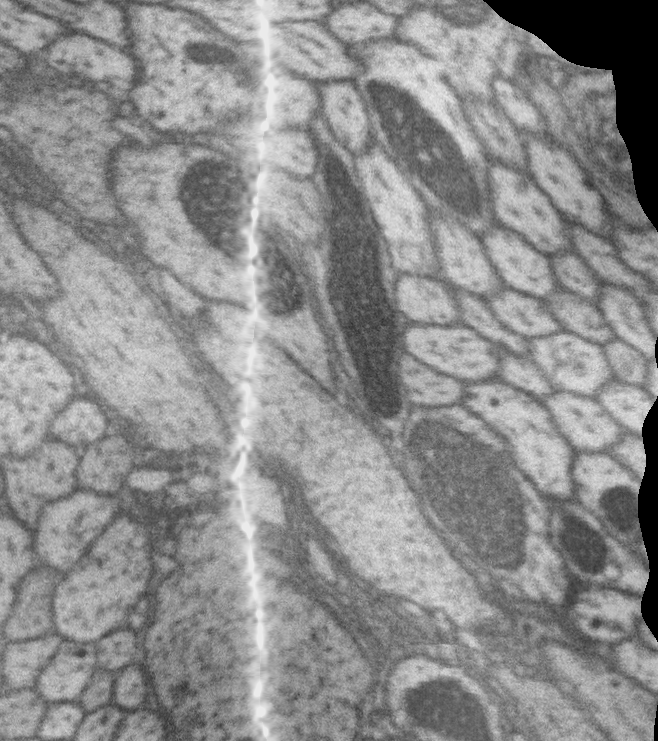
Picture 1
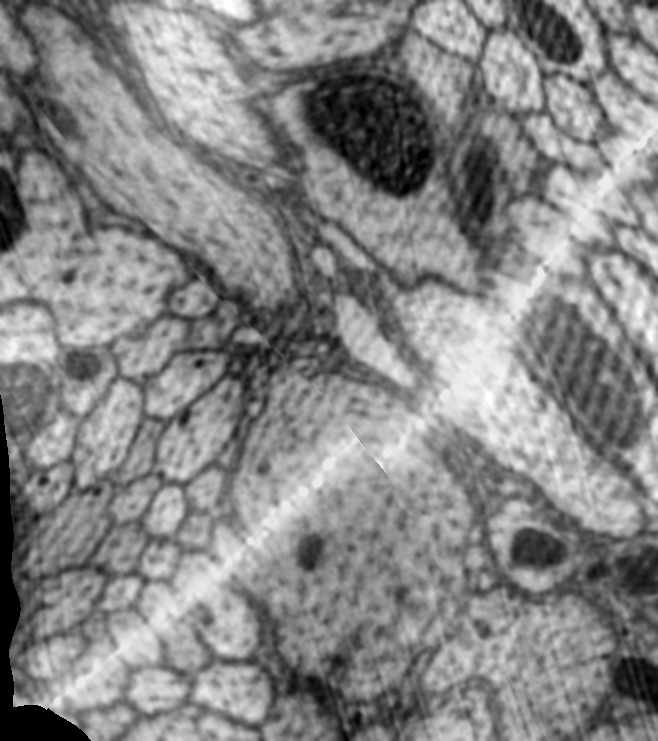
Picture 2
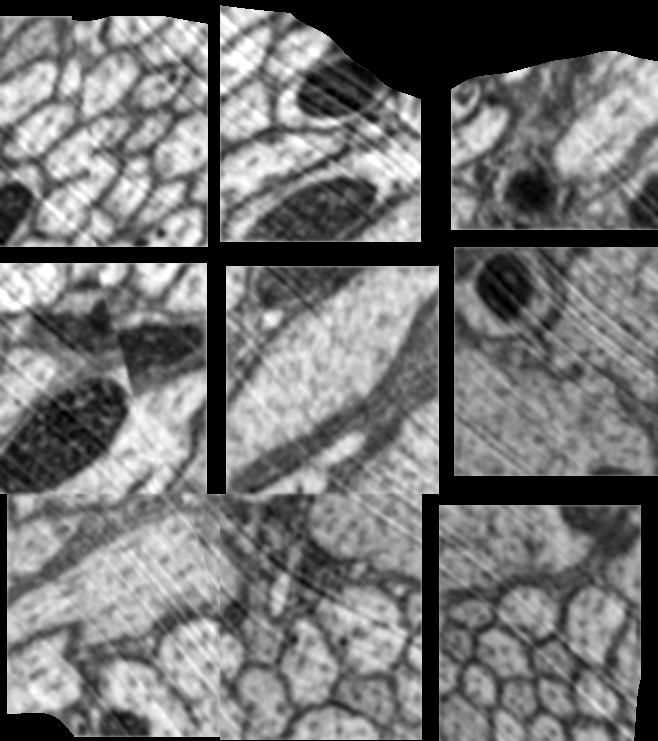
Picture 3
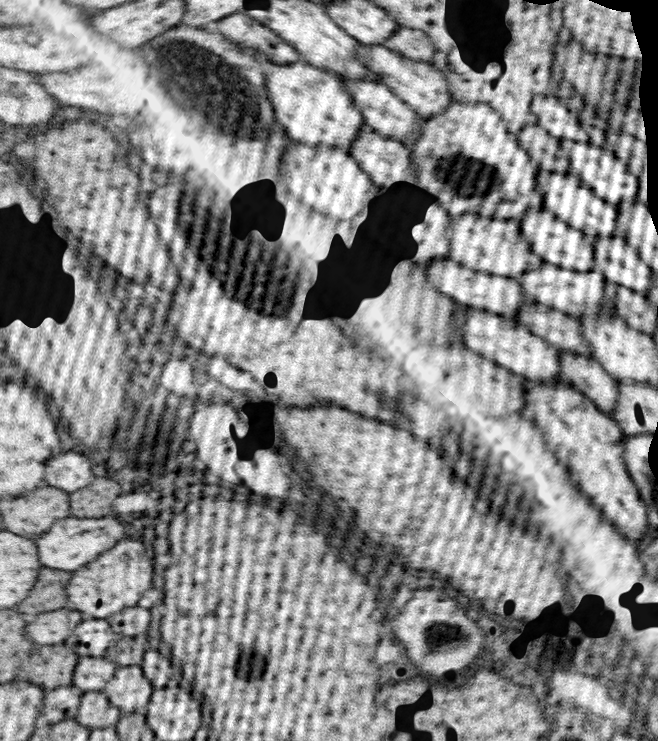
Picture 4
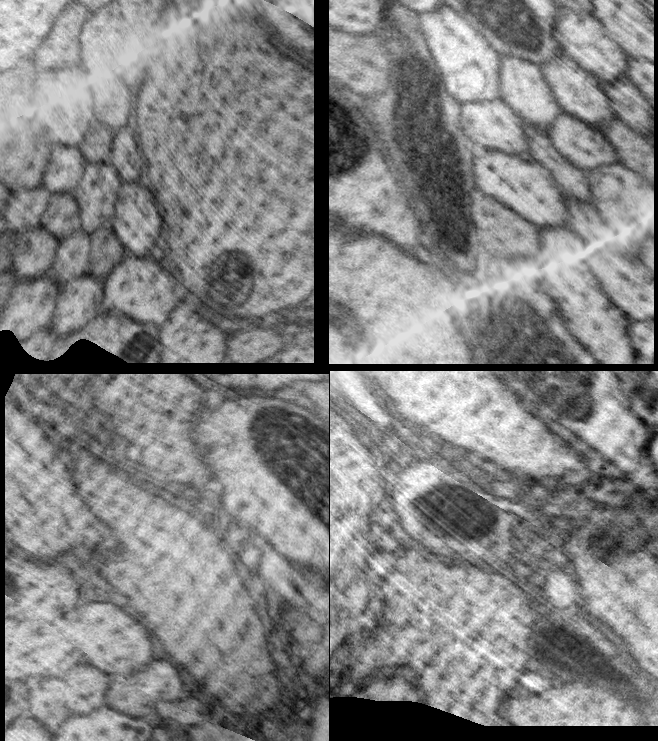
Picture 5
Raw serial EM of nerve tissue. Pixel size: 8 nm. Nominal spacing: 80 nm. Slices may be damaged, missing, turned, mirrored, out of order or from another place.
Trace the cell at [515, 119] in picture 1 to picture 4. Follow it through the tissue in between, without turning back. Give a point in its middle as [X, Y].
[550, 113]

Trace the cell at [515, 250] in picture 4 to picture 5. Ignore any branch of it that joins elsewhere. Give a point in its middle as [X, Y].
[519, 84]

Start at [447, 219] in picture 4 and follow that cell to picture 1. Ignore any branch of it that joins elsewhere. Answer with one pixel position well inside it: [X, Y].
[399, 213]

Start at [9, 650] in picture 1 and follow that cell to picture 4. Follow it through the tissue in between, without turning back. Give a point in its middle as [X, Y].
[52, 626]

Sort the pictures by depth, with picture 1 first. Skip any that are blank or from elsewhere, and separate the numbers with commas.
1, 5, 3, 2, 4

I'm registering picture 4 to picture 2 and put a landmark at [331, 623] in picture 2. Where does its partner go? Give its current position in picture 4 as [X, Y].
[260, 720]

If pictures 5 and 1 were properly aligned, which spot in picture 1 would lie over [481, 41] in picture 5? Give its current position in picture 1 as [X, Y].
[423, 211]

